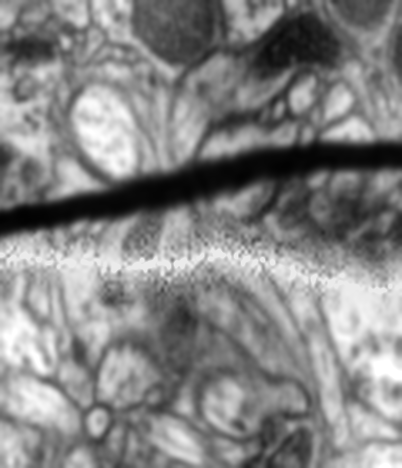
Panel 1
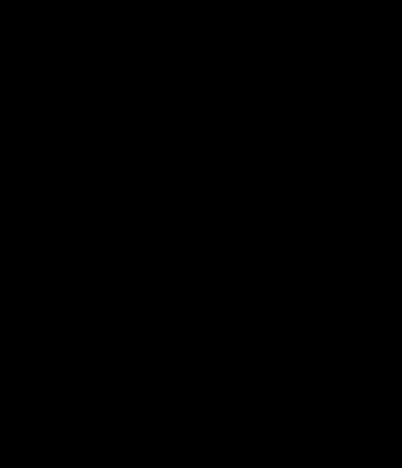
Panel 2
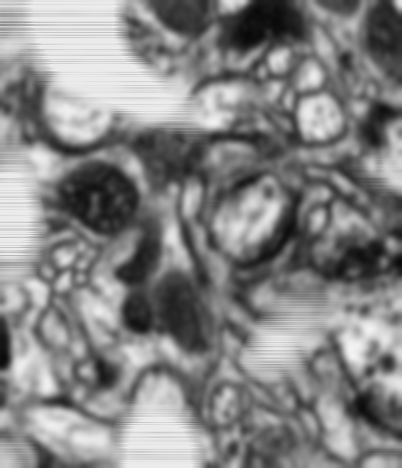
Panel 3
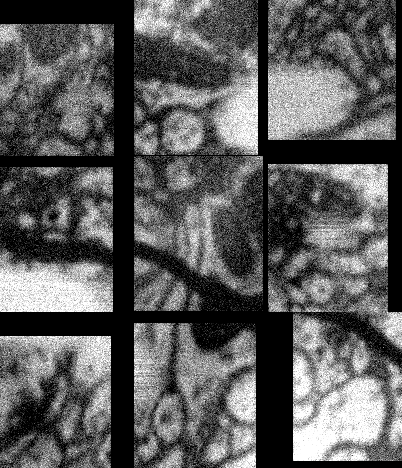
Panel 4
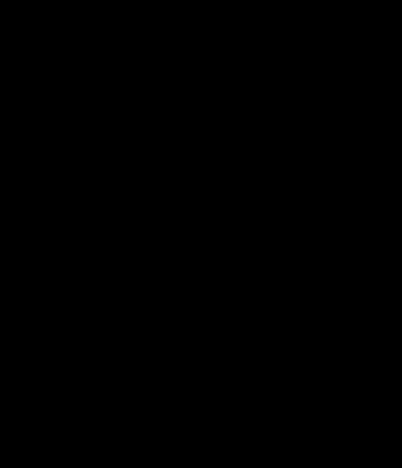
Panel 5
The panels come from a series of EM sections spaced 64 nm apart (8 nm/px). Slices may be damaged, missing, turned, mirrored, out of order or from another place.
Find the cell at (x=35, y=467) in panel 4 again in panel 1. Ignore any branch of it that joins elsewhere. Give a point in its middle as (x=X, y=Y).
(x=329, y=384)

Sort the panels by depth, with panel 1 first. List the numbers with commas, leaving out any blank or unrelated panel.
1, 3, 4

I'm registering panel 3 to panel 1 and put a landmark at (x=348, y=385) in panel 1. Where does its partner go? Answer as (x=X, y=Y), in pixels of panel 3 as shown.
(x=354, y=399)

